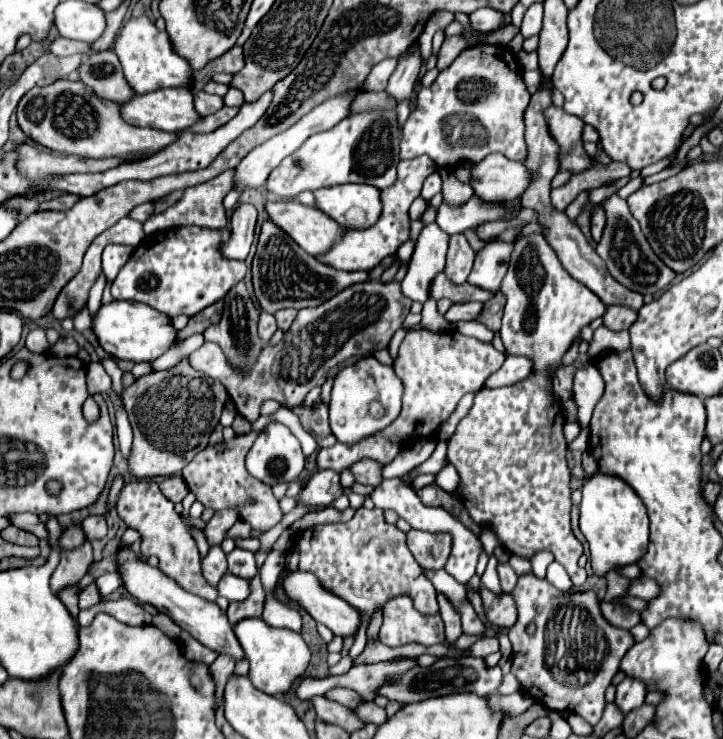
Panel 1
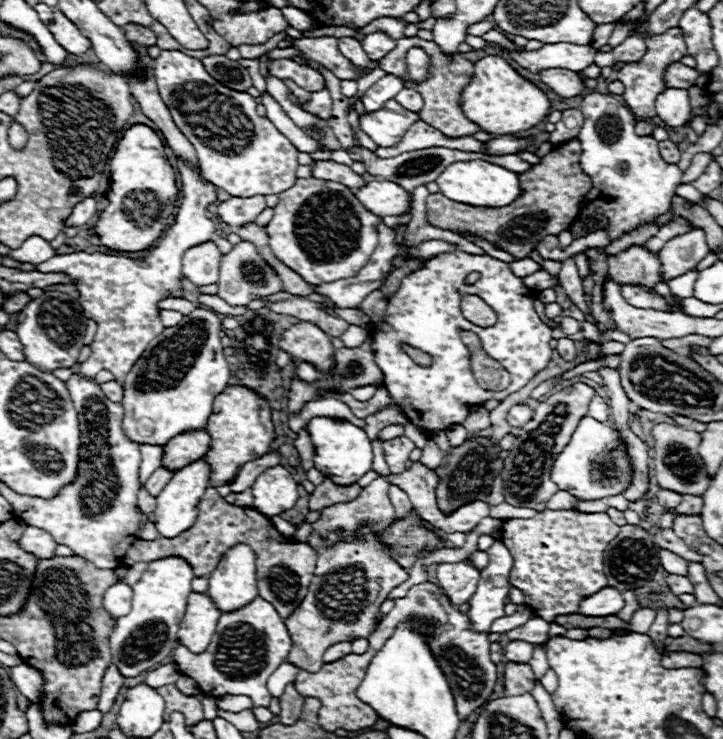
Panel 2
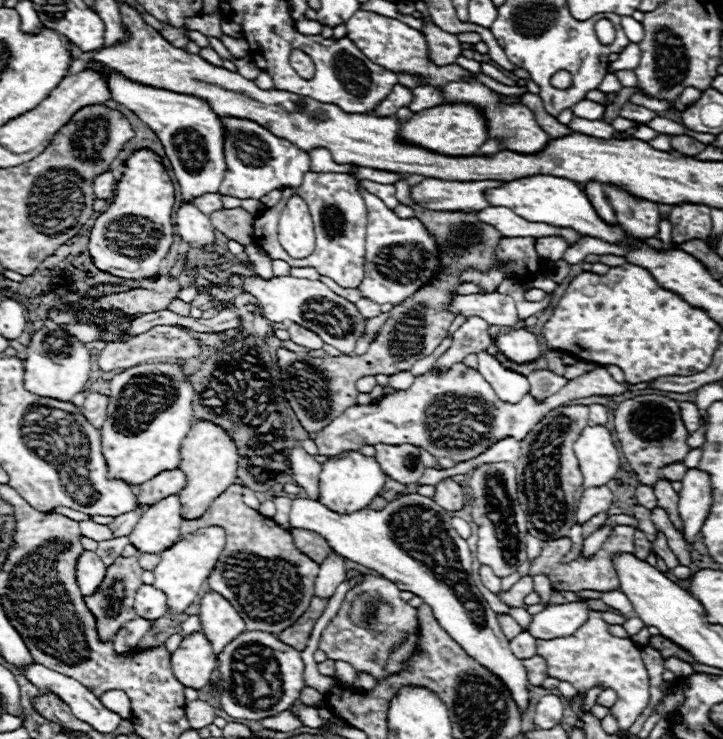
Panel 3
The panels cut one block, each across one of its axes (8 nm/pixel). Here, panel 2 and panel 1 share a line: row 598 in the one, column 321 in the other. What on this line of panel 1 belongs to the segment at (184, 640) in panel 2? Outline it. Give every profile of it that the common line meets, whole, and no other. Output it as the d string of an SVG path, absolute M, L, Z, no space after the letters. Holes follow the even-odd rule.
M342 184L314 190L316 208L340 226L368 228L380 216L380 190L374 186Z

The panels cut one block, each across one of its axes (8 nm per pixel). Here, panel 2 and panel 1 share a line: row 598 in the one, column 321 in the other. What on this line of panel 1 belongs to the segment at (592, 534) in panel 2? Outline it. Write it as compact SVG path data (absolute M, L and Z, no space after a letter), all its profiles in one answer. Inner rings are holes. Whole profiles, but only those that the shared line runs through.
M358 508L348 522L308 528L298 534L296 542L300 548L298 568L316 574L332 594L344 598L356 610L372 616L374 608L384 606L388 598L408 594L416 610L430 614L430 582L406 546L406 534L384 522L380 508Z

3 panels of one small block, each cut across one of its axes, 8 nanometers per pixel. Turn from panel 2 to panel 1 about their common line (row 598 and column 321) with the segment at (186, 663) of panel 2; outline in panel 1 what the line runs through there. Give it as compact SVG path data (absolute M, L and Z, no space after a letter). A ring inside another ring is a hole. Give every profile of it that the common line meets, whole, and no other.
M418 156L418 158L412 158L412 160L402 160L398 164L398 178L396 178L396 182L388 190L382 190L382 194L380 194L382 212L380 212L380 218L376 220L376 224L370 226L370 228L358 228L358 230L344 228L342 236L332 244L332 248L326 254L316 256L316 260L326 264L326 266L332 266L336 270L346 270L346 272L366 270L368 272L374 266L378 266L382 258L396 254L400 244L410 238L408 208L414 202L414 198L420 196L422 182L432 172L434 172L434 162L428 156Z

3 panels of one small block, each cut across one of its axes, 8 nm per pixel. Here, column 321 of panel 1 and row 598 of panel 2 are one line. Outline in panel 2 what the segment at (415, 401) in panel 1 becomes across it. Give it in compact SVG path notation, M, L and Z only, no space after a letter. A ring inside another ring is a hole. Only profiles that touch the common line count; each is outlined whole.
M464 562L440 564L436 568L436 576L438 576L438 584L442 586L442 590L446 592L450 602L456 606L460 606L472 598L476 586L478 586L478 580L480 580L480 572Z

